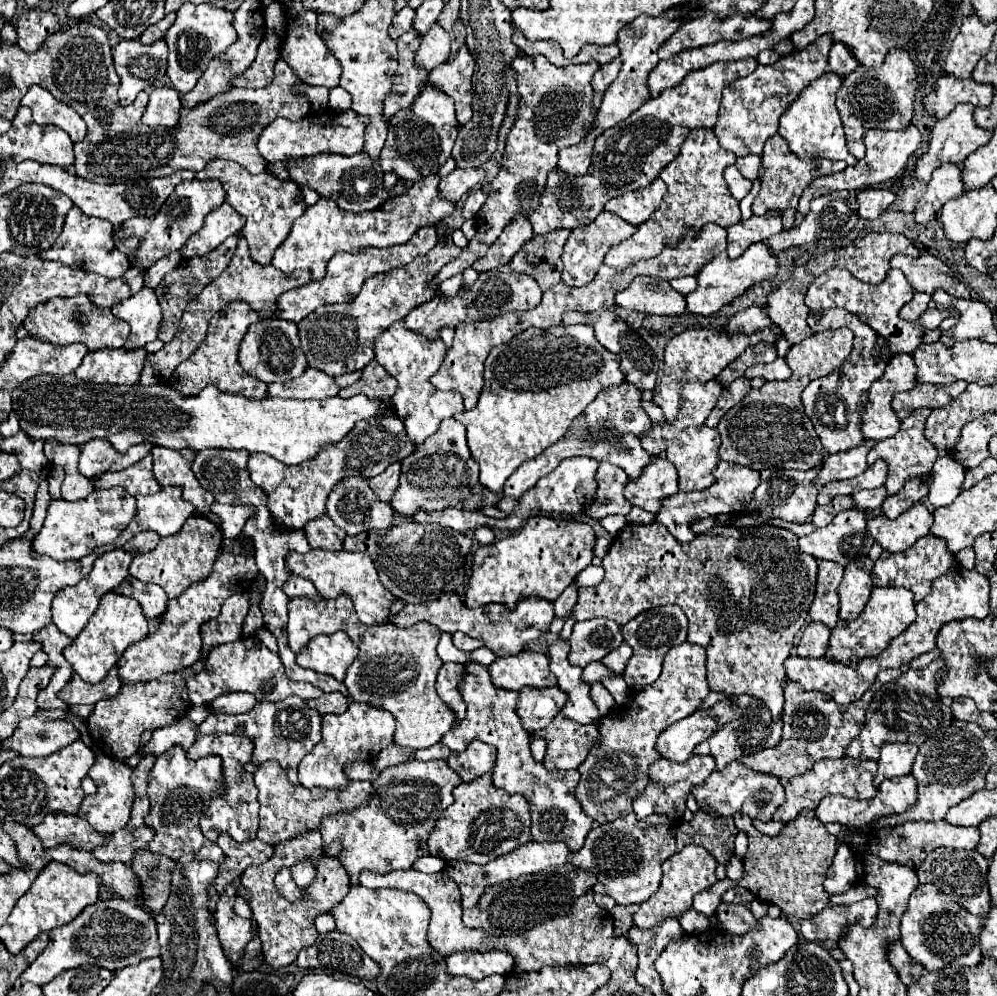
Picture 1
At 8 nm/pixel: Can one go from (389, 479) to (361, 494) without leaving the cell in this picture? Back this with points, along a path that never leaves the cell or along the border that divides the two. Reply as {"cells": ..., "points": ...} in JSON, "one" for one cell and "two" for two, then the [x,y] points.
{"cells":"two","points":[[368,478],[369,487],[377,494],[377,497],[381,501],[384,501],[385,503],[390,503]]}

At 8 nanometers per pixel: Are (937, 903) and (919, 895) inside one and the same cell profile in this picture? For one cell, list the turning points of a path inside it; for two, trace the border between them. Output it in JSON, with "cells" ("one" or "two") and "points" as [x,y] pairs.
{"cells":"one","points":[[927,900]]}

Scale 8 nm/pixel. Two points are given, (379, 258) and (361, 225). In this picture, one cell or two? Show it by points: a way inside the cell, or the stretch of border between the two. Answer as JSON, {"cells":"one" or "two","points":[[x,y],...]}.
{"cells":"two","points":[[334,257],[338,252],[355,254],[371,247],[394,247],[398,244],[408,243],[409,239],[412,239],[412,236]]}

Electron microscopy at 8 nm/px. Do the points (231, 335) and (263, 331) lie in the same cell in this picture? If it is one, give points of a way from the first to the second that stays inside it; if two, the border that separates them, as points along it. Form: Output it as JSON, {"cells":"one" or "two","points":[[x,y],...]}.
{"cells":"two","points":[[261,319],[258,323],[252,324],[245,333],[239,347],[238,360],[239,365],[249,375],[268,384]]}

